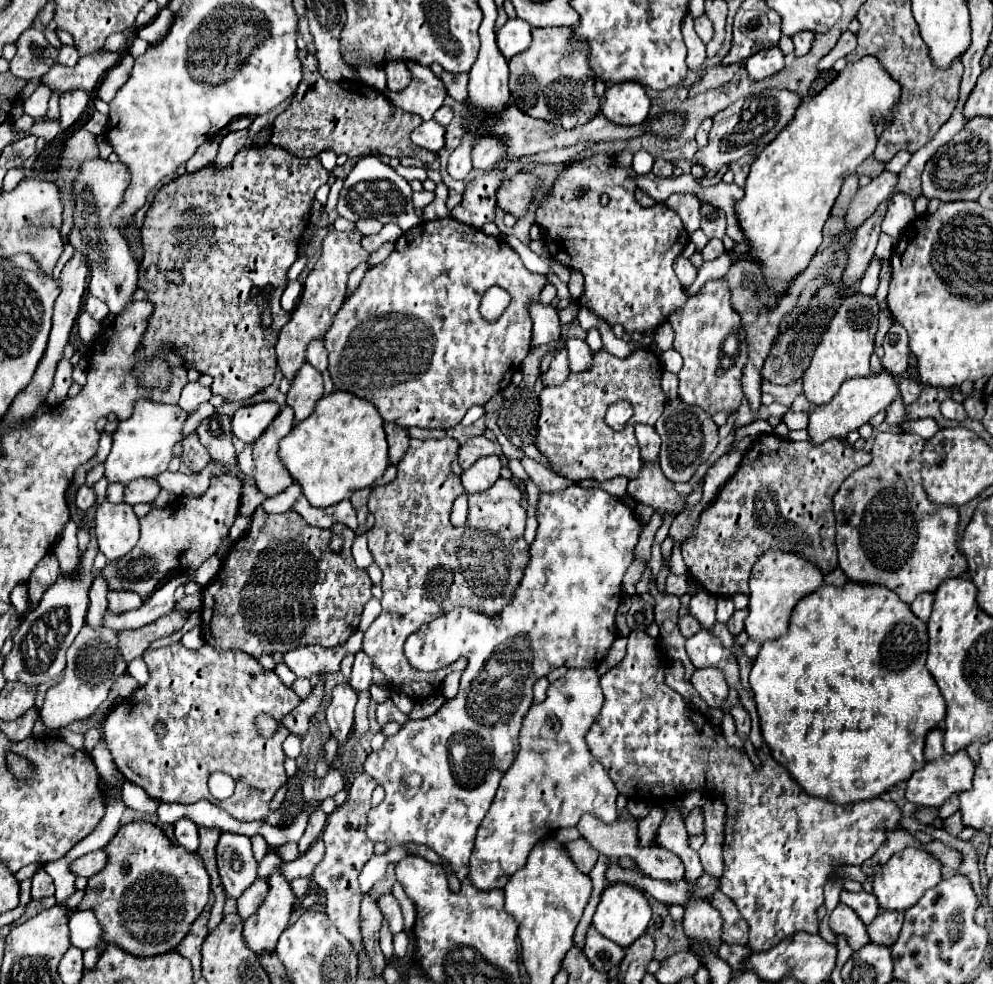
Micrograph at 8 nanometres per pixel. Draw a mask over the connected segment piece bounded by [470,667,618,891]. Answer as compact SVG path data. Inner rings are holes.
M568 669L568 673L554 683L550 683L546 699L542 703L534 703L530 711L524 715L522 729L520 729L520 751L516 755L516 761L506 771L506 775L500 781L500 787L496 791L496 797L482 819L482 825L476 833L474 851L470 857L470 881L480 891L492 891L502 889L508 879L526 865L530 849L536 845L536 841L552 835L558 829L564 827L576 827L582 815L592 813L602 823L614 823L618 819L616 813L616 797L618 791L606 773L606 769L592 757L586 745L586 733L594 725L596 717L600 715L604 695L598 685L598 671L596 669Z

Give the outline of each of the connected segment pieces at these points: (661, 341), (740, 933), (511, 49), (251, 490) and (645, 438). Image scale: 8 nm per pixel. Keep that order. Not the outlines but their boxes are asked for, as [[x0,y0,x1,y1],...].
[[654,321,674,355],[712,891,748,945],[496,19,532,59],[238,475,268,515],[636,425,660,463]]

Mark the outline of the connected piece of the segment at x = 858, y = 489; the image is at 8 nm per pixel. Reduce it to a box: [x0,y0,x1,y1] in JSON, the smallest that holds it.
[832,433,968,603]

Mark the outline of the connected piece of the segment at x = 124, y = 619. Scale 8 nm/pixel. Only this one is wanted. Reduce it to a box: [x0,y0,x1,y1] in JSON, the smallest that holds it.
[104,579,176,631]

